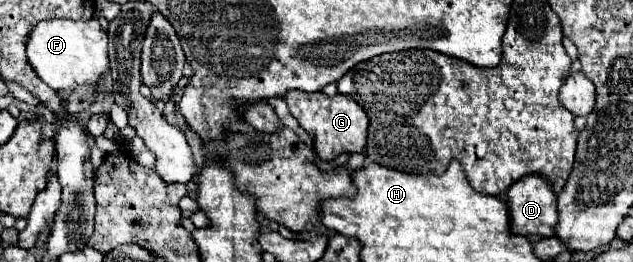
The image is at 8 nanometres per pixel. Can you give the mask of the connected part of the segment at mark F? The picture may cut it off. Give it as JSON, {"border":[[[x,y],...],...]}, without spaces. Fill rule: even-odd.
{"border":[[[47,19],[35,25],[27,43],[27,59],[35,73],[55,91],[71,91],[79,85],[99,87],[109,73],[107,33],[99,25],[99,19],[69,21]]]}

